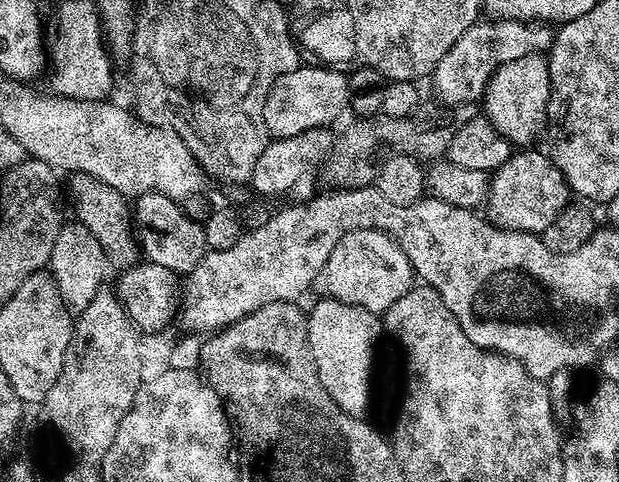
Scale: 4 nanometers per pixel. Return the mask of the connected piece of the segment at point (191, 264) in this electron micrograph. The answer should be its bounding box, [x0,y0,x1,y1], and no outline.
[131,191,205,273]

